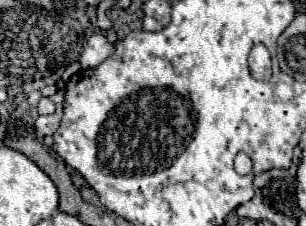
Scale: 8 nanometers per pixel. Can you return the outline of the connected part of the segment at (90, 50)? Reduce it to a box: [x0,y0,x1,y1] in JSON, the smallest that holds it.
[80,32,114,68]

